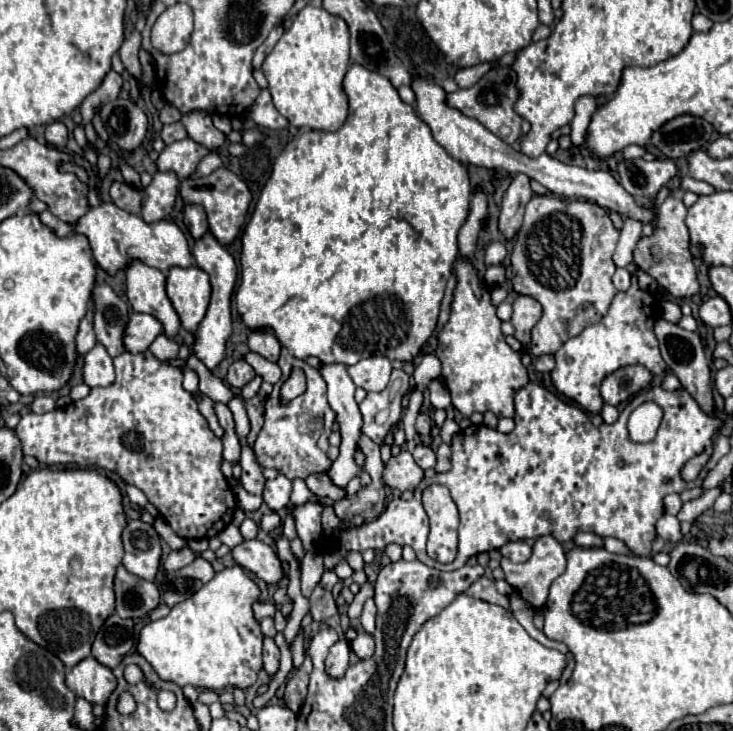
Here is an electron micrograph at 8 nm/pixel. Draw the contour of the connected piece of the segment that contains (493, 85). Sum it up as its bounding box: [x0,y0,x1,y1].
[448,66,522,144]

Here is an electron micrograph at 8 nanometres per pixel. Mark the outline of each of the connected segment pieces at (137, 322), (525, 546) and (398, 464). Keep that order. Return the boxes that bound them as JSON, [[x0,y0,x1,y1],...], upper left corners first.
[[124,312,162,354],[498,540,532,562],[382,450,424,492]]

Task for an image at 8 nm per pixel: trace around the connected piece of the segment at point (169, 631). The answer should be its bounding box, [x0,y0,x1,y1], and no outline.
[138,566,262,690]

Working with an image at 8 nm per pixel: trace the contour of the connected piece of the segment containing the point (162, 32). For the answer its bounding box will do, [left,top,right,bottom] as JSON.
[152,4,192,54]

